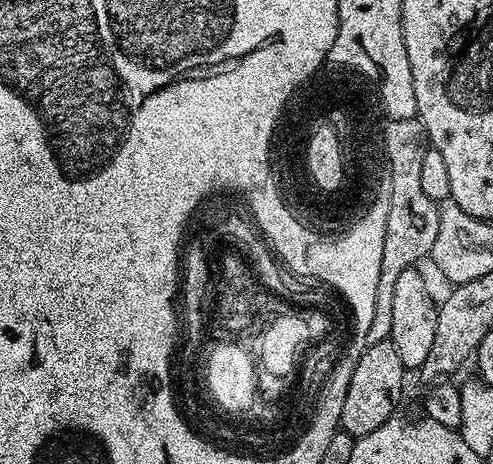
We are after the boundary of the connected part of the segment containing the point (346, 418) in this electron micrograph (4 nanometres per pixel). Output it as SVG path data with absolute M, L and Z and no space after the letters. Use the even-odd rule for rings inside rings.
M392 340L369 344L359 358L359 362L355 362L355 374L351 374L351 382L347 386L347 398L343 398L340 431L356 438L371 434L371 430L379 430L379 426L383 426L383 422L387 422L398 411L397 403L401 400L401 383L404 382L405 376L407 376L407 370L403 362L399 362L399 353L395 351Z

